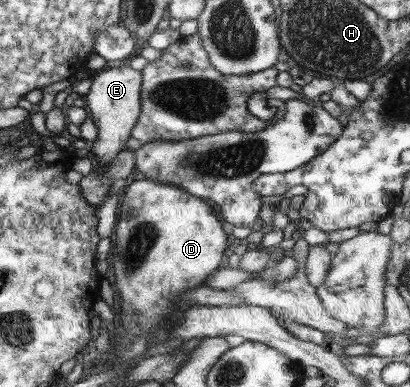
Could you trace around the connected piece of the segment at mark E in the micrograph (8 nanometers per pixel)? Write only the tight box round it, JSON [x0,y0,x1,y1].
[82,66,142,179]

